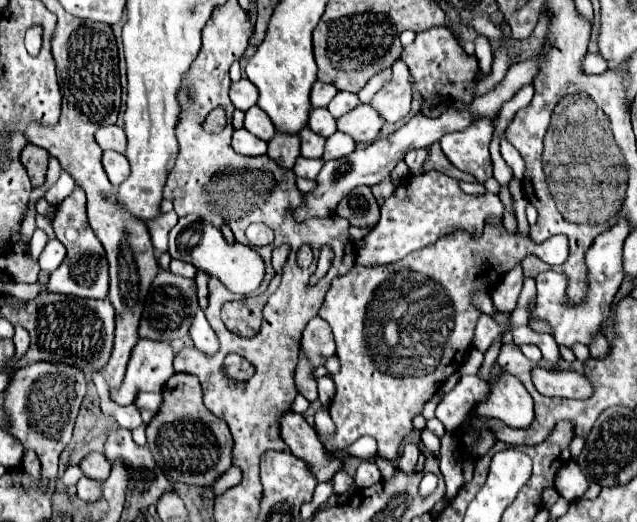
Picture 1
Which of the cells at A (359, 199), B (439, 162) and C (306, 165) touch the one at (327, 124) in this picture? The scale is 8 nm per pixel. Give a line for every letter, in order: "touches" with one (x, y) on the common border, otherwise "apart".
A: apart
B: apart
C: apart

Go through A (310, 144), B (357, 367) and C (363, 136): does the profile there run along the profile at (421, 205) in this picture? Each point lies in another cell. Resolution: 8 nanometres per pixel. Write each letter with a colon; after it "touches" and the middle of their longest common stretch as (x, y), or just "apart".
A: apart
B: touches (424, 247)
C: apart

